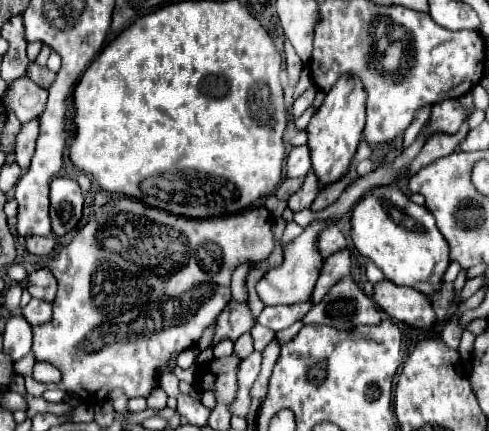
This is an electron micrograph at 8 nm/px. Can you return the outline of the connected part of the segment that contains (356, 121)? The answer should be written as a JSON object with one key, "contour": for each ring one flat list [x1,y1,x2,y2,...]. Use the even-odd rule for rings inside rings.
{"contour":[[340,77,340,81,330,89,330,93,326,93,322,107,318,109,316,115,312,115,306,129,308,131,306,145,310,145,312,169,322,187,340,181,350,169,358,143,362,141,364,121,366,121,366,91,362,87,362,81,358,77]]}

